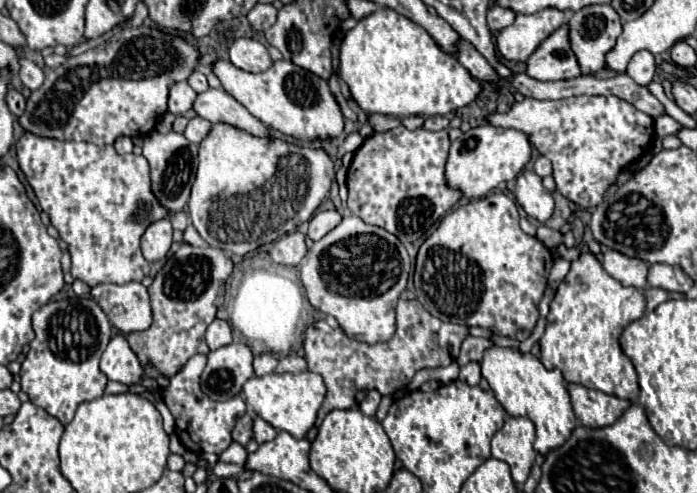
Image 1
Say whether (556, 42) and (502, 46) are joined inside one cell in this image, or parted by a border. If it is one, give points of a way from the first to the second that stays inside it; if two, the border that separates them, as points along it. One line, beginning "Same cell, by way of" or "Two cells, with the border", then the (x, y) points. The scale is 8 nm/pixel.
Two cells, with the border (526, 64), (529, 57), (538, 49), (538, 46), (551, 33), (560, 29), (563, 23), (567, 22)

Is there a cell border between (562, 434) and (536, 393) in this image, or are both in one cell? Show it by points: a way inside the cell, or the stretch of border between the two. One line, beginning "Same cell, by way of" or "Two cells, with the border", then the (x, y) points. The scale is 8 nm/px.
Same cell, by way of (561, 423)

